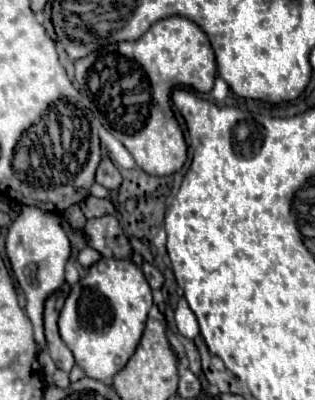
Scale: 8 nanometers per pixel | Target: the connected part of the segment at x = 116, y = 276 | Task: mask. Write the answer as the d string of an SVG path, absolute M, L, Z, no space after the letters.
M101 258L73 288L59 316L63 342L75 356L75 364L93 380L111 380L135 352L147 312L153 306L151 288L143 272L131 260Z

